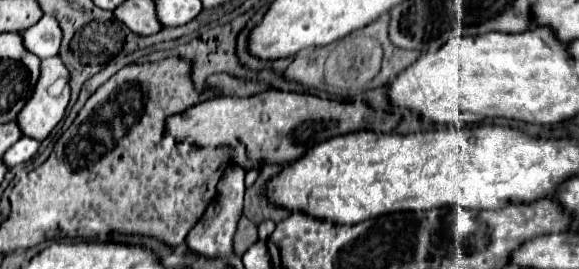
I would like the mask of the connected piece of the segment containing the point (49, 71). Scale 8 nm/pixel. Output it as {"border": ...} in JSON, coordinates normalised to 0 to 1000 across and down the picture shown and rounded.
{"border":[[[102,204],[98,212],[88,212],[88,219],[74,219],[71,227],[71,294],[60,316],[54,368],[47,375],[47,390],[40,398],[40,413],[29,435],[40,502],[57,509],[64,524],[74,524],[92,487],[92,472],[109,442],[112,405],[119,390],[119,368],[123,368],[119,257],[112,257],[112,234],[105,227]]]}

